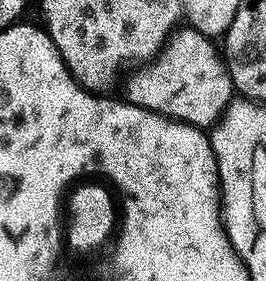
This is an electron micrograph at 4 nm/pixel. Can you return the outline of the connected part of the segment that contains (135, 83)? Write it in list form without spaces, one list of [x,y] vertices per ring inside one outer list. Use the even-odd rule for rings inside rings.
[[[188,26],[176,29],[163,47],[125,84],[124,99],[152,112],[194,124],[205,130],[221,119],[235,89],[224,59],[213,49],[214,41]],[[146,67],[146,68],[143,68]]]

